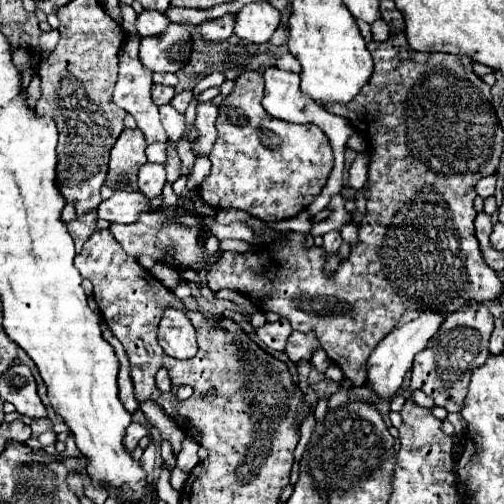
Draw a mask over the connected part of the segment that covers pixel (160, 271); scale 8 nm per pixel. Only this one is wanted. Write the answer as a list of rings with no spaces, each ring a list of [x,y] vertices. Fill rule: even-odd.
[[[156,263],[152,269],[150,269],[152,275],[156,275],[156,279],[160,279],[164,283],[164,287],[168,289],[174,289],[182,279],[180,279],[180,271],[166,265],[166,263]]]

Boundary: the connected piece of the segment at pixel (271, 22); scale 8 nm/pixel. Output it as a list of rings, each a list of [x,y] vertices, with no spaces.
[[[250,3],[236,17],[236,37],[246,43],[266,43],[280,25],[280,13],[268,3]]]

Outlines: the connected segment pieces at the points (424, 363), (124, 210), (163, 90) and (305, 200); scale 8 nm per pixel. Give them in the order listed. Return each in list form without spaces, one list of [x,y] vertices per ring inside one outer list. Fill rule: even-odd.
[[[468,303],[468,307],[460,307],[452,317],[444,321],[444,325],[452,325],[452,339],[432,339],[428,347],[416,355],[414,367],[412,367],[412,389],[422,389],[426,395],[430,395],[438,407],[444,407],[446,411],[462,411],[464,399],[468,393],[470,375],[476,367],[484,365],[488,359],[488,339],[494,327],[494,317],[488,311],[484,303]],[[468,309],[468,311],[464,311]],[[468,315],[468,317],[462,317]]]
[[[116,191],[110,199],[98,205],[98,217],[110,223],[130,225],[140,217],[140,211],[154,211],[150,201],[144,199],[140,193],[130,191]]]
[[[152,85],[152,101],[156,105],[166,105],[170,103],[170,99],[174,97],[174,87],[166,87],[166,85]]]
[[[246,71],[236,79],[234,91],[220,103],[220,113],[216,119],[218,137],[208,157],[212,161],[212,169],[196,191],[212,209],[240,209],[256,219],[282,221],[298,215],[314,201],[328,181],[334,157],[328,137],[316,125],[296,125],[268,115],[262,107],[262,89],[262,75],[256,71]]]

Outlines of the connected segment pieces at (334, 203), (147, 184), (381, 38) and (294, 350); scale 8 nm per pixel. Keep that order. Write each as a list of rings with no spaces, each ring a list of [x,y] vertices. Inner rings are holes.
[[[335,195],[329,203],[330,215],[322,223],[316,223],[312,227],[312,235],[324,235],[326,231],[340,230],[340,228],[348,223],[352,218],[352,214],[348,213],[343,202],[339,202],[340,195]]]
[[[146,163],[140,167],[138,173],[138,187],[148,199],[156,199],[162,195],[162,187],[166,183],[166,171],[164,165],[158,163]]]
[[[379,19],[371,25],[371,33],[374,41],[384,42],[390,35],[390,30],[385,21]]]
[[[294,331],[288,339],[288,347],[286,347],[286,355],[292,363],[300,363],[300,361],[310,361],[314,351],[320,349],[320,343],[316,339],[316,333],[300,333]]]

